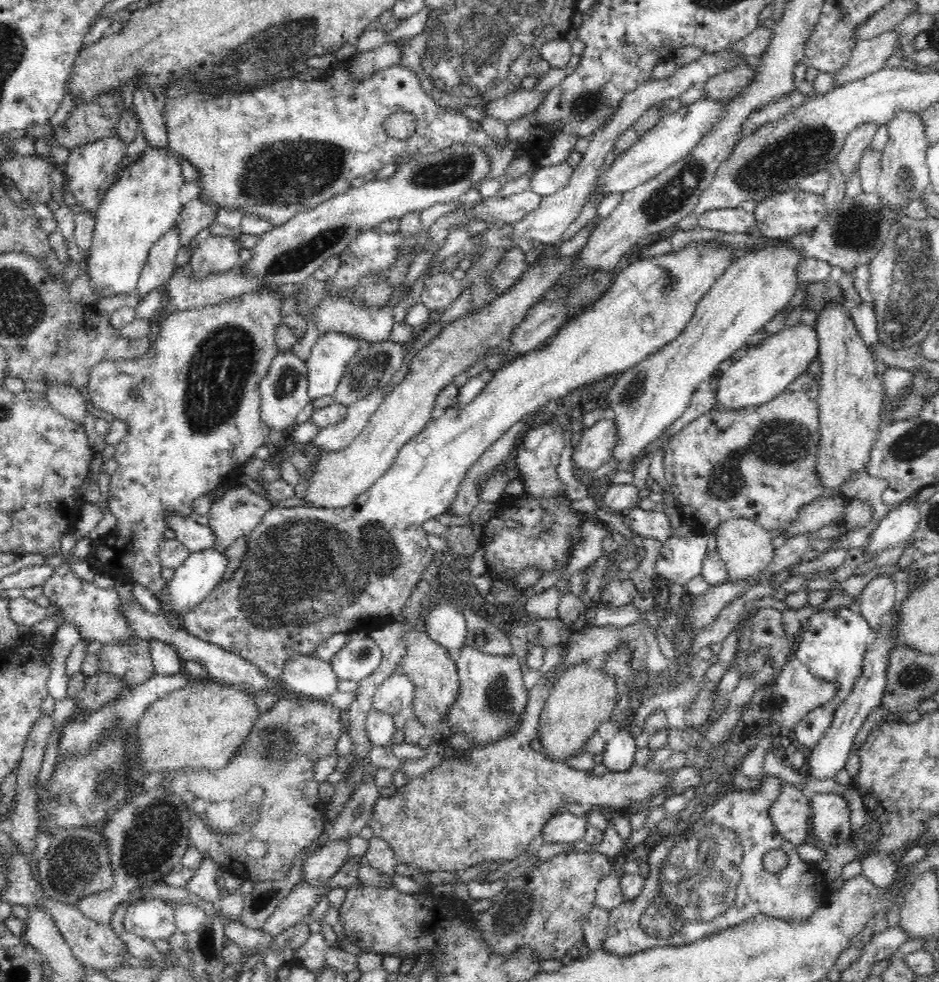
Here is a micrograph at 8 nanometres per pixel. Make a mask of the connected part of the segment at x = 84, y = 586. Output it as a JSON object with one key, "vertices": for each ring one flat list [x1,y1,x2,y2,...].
{"vertices":[[64,562,55,568,54,575,43,586,43,594,56,604,61,610,61,616,67,624,73,624,78,628,81,638,101,644,133,643,136,636,129,627,129,622,121,613,122,600,118,596,116,588,97,588,93,583,81,580,70,566,70,562]]}

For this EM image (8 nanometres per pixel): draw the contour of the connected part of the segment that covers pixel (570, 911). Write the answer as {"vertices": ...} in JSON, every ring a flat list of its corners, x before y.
{"vertices":[[572,850,560,853,530,867,520,876,509,880,504,888,493,898,493,905,486,912,475,914,478,929,490,951,504,957,519,951,532,951,540,961,558,960,577,946,584,939,584,926,589,913,595,908,595,894,602,877,613,874,611,859,601,853]]}

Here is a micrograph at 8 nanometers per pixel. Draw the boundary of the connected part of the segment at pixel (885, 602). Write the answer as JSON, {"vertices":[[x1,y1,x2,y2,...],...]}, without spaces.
{"vertices":[[889,576,871,580,861,592,859,611,874,631,878,631,889,613,894,609,895,582]]}

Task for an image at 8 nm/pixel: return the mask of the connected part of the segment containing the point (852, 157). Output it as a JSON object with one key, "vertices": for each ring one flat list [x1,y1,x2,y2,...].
{"vertices":[[872,121,860,123,850,134,847,136,843,149,837,156,835,161,842,169,842,173,846,175,846,182,849,181,856,170,856,166,859,164,864,150,870,146,874,134,878,132,880,125]]}

